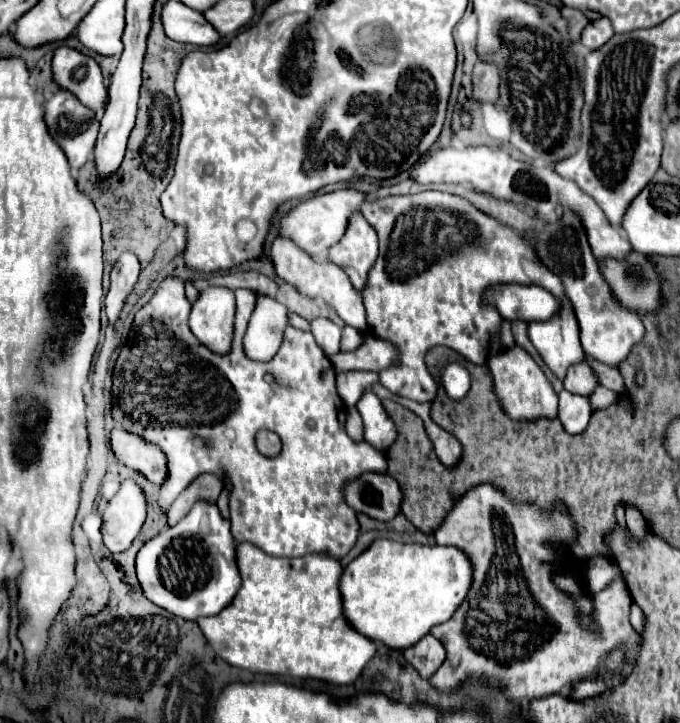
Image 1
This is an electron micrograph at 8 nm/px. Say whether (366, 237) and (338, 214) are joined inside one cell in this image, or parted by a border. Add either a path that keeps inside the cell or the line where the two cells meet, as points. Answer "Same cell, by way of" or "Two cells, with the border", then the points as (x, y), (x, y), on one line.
Two cells, with the border (327, 255), (332, 245), (339, 243), (340, 239), (344, 238), (348, 225), (351, 224), (351, 218), (355, 214), (360, 213)

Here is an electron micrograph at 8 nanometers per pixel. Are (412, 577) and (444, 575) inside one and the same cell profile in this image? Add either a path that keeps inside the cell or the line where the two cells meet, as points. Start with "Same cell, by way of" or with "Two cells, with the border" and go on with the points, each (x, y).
Same cell, by way of (428, 581)

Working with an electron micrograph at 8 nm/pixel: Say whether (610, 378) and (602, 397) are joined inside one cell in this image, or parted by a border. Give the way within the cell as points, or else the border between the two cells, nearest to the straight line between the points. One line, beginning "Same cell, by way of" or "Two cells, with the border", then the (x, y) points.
Two cells, with the border (600, 386), (606, 387), (606, 389), (611, 389), (612, 391), (615, 391), (617, 394), (625, 395)

